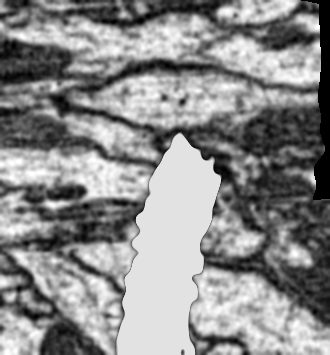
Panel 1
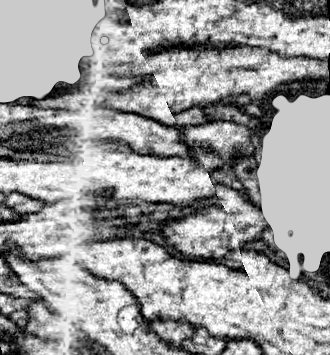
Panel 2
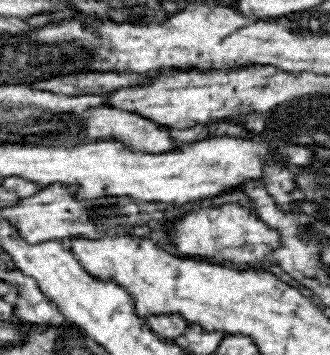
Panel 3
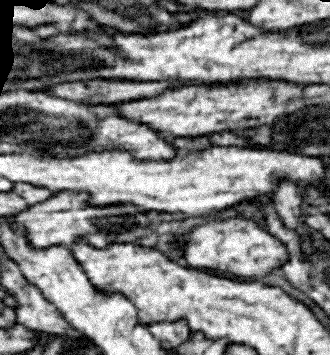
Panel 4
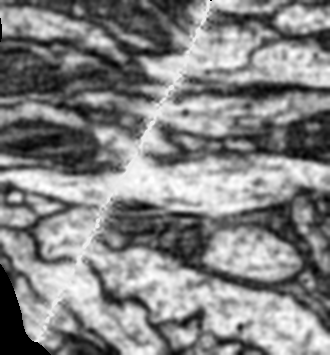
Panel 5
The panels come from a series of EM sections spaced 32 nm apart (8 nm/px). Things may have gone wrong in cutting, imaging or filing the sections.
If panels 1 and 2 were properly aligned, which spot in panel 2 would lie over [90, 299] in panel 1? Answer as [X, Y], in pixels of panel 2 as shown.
[101, 304]

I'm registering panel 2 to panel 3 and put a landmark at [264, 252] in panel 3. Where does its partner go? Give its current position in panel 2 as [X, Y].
[258, 235]

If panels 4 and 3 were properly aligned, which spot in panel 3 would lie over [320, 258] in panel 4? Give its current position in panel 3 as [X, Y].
[316, 246]

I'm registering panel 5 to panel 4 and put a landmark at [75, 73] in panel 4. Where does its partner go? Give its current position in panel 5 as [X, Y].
[86, 87]

